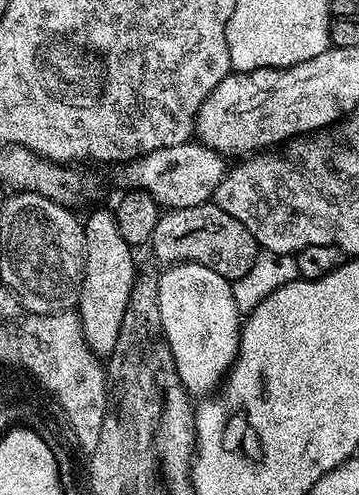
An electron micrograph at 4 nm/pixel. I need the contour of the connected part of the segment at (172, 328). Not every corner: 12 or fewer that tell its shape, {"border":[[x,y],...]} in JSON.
{"border":[[184,262],[157,278],[176,380],[209,395],[241,342],[232,284]]}

